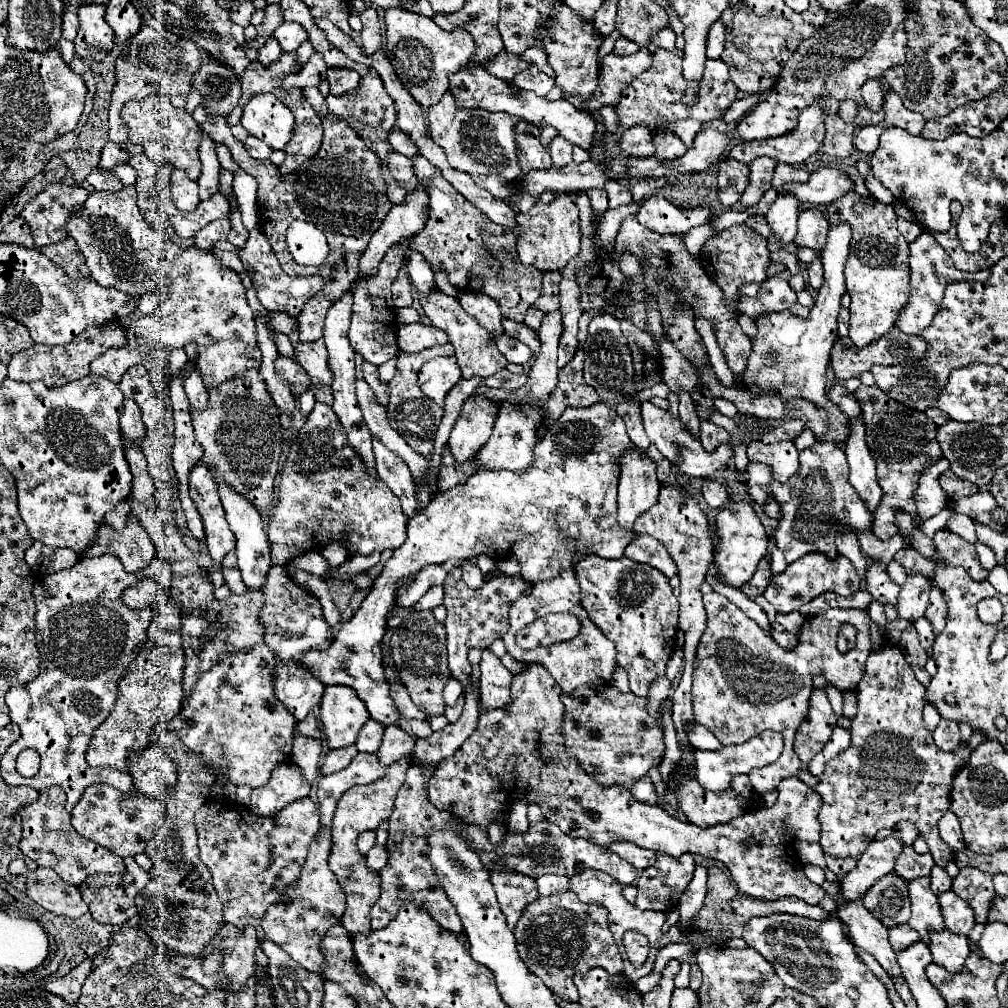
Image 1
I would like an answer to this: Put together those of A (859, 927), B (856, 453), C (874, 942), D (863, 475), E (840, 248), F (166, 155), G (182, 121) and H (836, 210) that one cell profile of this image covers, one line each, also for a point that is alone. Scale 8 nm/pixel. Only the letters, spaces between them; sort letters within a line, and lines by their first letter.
A C
B D
E
F G
H

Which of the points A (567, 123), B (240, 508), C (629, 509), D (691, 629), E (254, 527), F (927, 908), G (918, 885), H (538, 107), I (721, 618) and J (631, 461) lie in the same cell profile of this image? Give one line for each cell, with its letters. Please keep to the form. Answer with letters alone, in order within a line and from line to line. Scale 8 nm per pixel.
A H
B E
C J
D
F G
I

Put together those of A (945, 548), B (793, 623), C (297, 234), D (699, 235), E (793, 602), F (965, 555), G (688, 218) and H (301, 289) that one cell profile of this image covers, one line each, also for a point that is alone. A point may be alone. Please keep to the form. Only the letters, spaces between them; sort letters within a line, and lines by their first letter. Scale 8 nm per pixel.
A F
B
C
D
E
G
H

